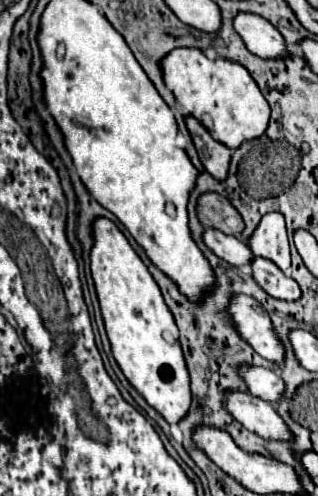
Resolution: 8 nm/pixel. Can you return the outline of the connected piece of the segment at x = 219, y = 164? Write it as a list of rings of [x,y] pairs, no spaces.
[[[193,116],[185,118],[185,126],[187,126],[189,134],[191,134],[193,146],[195,146],[197,154],[199,154],[199,160],[203,162],[205,170],[217,180],[227,178],[231,150],[225,144],[219,144],[217,140],[211,140],[211,134]]]

